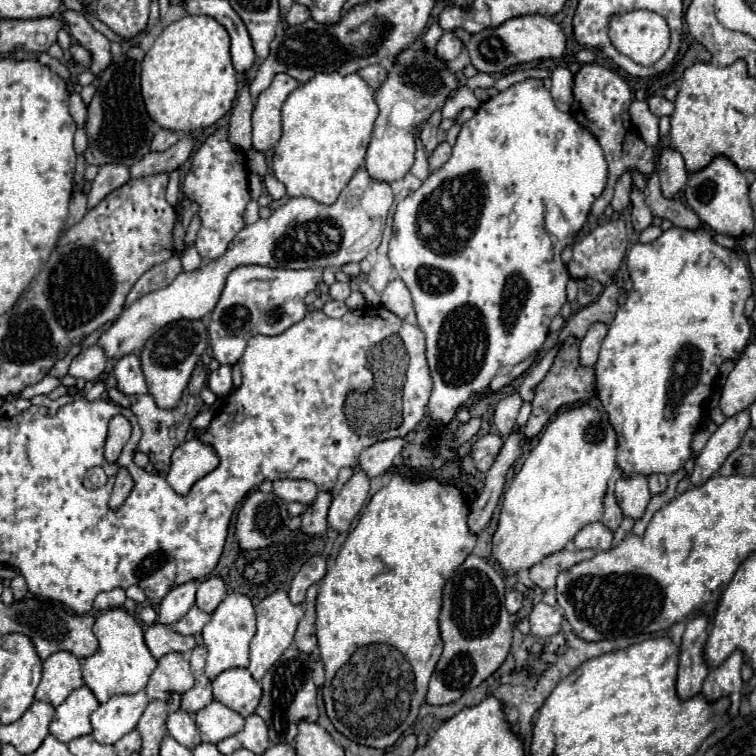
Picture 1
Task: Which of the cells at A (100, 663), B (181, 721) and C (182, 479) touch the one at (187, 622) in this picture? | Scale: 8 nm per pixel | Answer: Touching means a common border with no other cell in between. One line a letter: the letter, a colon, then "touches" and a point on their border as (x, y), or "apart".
A: apart
B: apart
C: apart

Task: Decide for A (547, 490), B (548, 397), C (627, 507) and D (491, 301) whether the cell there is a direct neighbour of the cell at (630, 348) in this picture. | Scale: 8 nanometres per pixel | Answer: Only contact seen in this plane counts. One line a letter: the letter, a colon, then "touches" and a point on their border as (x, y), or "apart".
A: touches (616, 437)
B: touches (594, 381)
C: touches (635, 474)
D: apart

